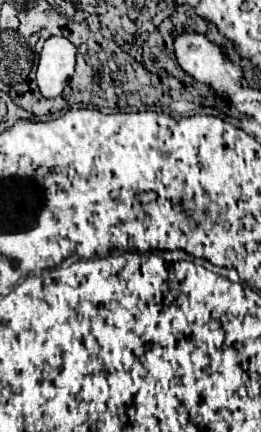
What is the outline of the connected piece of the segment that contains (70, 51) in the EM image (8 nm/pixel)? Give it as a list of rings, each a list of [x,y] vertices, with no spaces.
[[[50,37],[42,51],[36,71],[36,83],[46,99],[58,97],[68,85],[76,67],[76,47],[66,37]]]

